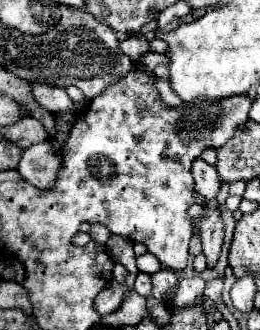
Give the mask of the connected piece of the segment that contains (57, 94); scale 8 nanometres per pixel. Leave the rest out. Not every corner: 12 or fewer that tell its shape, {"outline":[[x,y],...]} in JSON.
{"outline":[[34,85],[34,95],[52,113],[76,115],[62,87]]}

